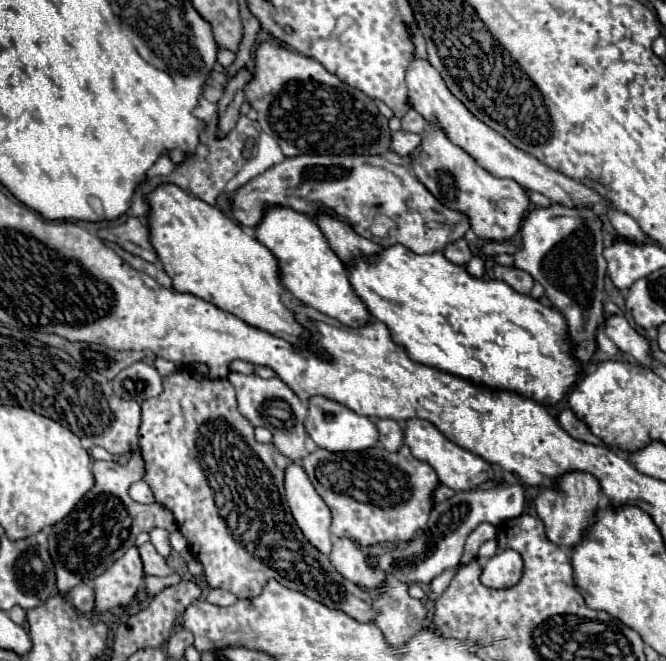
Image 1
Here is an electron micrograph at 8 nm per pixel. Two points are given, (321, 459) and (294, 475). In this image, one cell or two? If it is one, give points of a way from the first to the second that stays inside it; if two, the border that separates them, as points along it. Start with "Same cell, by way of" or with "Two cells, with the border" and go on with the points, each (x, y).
Two cells, with the border (302, 466), (306, 474), (308, 474), (308, 478), (316, 487), (318, 494), (320, 494), (322, 500), (326, 502), (331, 510), (330, 532), (333, 537)

